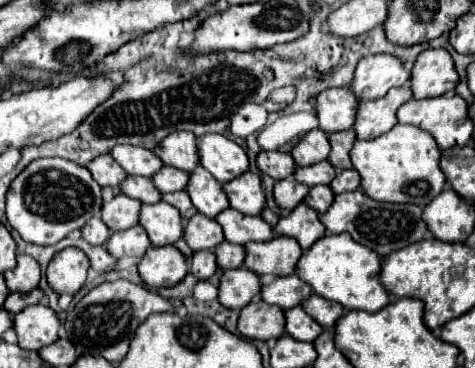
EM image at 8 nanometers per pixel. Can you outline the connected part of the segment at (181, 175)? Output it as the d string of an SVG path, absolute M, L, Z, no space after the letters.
M162 167L158 173L154 173L152 181L154 181L154 187L162 193L182 191L188 185L188 173L174 167Z

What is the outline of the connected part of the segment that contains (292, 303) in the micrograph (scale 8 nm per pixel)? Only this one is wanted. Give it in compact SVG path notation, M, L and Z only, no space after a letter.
M288 275L274 279L270 285L264 285L260 295L268 305L278 305L286 311L300 305L310 295L310 285L300 281L296 275Z

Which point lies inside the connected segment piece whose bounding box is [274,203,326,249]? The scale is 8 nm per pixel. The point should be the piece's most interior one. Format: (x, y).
(302, 223)

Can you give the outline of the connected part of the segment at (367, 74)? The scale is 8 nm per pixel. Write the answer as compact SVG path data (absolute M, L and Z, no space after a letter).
M368 55L362 57L354 79L350 83L350 91L362 101L380 99L392 87L402 87L410 81L410 73L394 55Z

